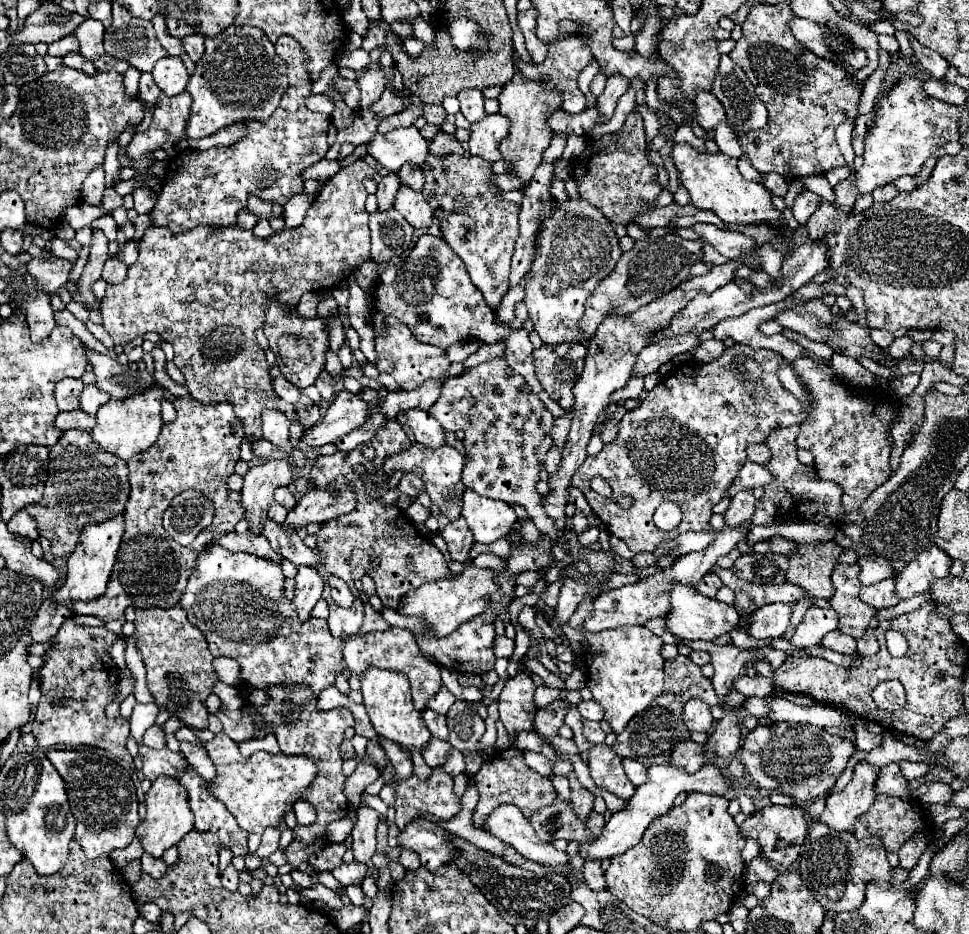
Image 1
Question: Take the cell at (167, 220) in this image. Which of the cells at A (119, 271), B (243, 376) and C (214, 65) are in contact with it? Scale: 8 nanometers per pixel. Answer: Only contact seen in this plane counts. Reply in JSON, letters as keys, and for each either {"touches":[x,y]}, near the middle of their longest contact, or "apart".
{"A":"apart","B":{"touches":[191,229]},"C":{"touches":[286,73]}}

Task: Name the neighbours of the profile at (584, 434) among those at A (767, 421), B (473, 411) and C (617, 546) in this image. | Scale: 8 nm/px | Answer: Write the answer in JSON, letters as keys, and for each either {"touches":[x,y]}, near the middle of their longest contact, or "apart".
{"A":{"touches":[576,470]},"B":{"touches":[550,516]},"C":"apart"}

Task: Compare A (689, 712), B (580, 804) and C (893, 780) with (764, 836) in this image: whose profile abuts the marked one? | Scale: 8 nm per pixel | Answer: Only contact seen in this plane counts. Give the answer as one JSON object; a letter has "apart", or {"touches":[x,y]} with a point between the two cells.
{"A":"apart","B":"apart","C":"apart"}

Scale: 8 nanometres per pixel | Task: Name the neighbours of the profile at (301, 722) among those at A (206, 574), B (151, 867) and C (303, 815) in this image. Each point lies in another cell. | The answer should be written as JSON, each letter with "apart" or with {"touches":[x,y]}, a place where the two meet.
{"A":{"touches":[293,685]},"B":"apart","C":{"touches":[314,809]}}

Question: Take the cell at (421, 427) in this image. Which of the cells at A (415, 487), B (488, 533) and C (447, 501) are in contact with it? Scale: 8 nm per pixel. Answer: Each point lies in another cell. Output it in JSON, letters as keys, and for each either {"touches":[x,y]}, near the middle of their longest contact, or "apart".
{"A":"apart","B":"apart","C":{"touches":[430,447]}}

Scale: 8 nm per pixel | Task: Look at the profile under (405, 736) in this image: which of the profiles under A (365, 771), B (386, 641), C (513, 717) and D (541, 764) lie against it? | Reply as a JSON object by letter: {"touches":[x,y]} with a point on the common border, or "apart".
{"A":"apart","B":{"touches":[399,674]},"C":"apart","D":"apart"}

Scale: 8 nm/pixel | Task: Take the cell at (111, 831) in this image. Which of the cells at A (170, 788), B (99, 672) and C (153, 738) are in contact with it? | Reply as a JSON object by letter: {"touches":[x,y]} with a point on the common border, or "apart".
{"A":{"touches":[135,829]},"B":{"touches":[63,747]},"C":"apart"}

